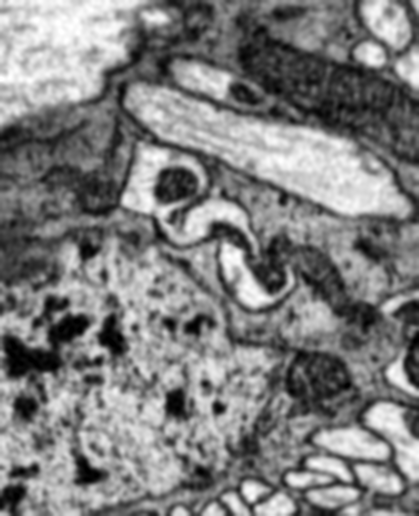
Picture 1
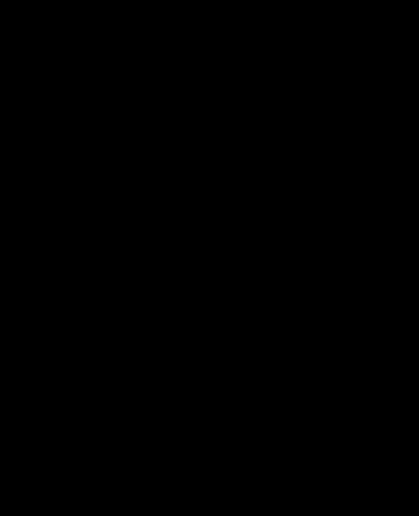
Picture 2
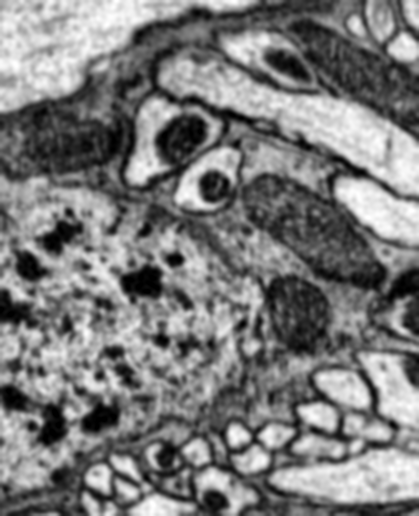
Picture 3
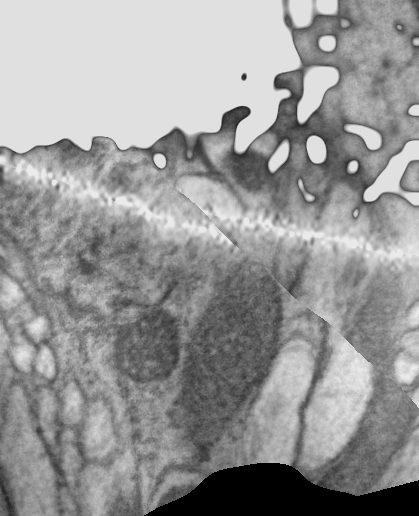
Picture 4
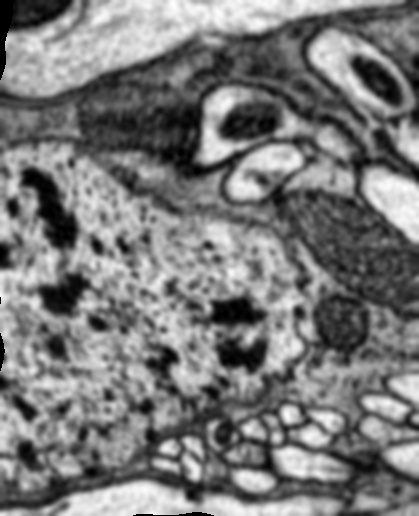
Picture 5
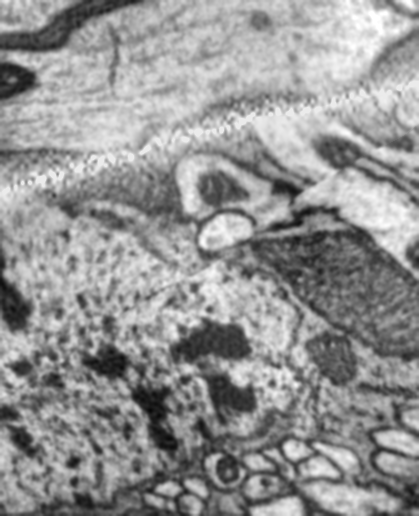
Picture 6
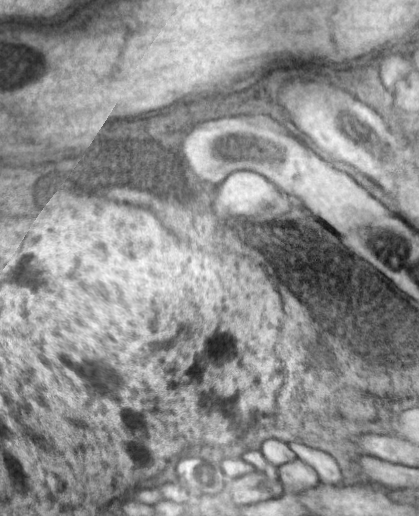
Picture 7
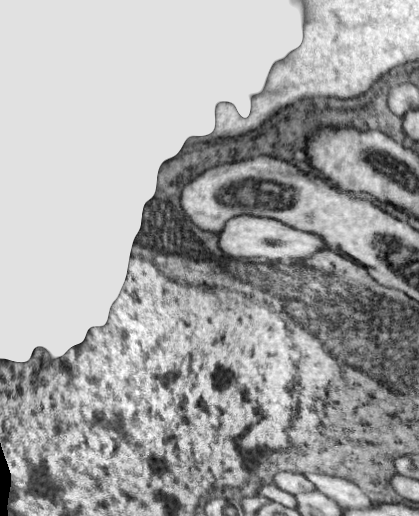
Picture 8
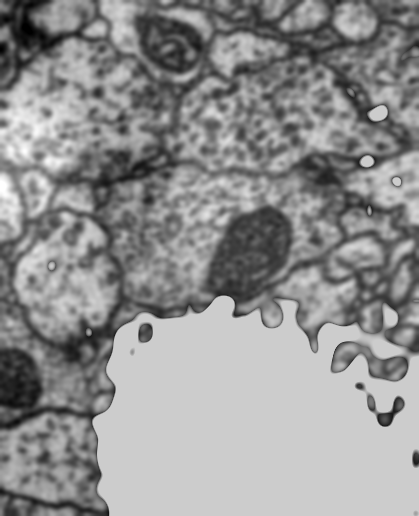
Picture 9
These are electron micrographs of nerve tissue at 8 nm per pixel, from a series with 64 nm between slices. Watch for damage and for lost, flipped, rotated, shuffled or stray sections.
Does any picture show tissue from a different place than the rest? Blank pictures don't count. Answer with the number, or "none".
9

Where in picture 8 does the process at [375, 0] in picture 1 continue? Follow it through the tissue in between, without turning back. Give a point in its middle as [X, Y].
[418, 124]

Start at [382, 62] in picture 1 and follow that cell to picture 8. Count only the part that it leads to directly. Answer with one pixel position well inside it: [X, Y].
[401, 98]

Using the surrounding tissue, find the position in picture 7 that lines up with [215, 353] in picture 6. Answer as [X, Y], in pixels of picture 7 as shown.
[210, 368]

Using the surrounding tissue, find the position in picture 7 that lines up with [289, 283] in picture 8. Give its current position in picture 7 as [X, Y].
[280, 246]

